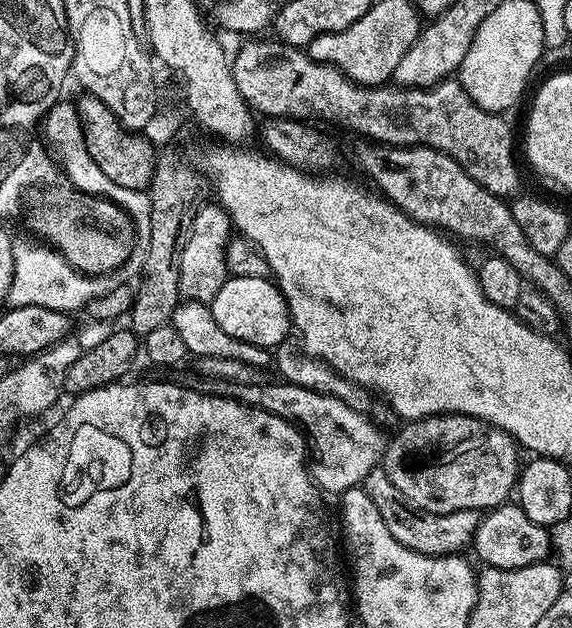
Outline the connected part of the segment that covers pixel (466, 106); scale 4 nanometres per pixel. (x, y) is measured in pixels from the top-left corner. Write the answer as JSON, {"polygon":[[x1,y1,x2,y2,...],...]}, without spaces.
{"polygon":[[247,38,242,41,239,53,233,56,231,69,241,90,241,98,256,113,264,112,264,117,290,116,307,118,321,116,325,120,336,120,353,132,367,136,368,141,378,142,384,146,413,148,426,146,436,148,446,156,452,156,465,171,485,190,494,196,511,198,519,191,519,172,515,169,515,140,511,137,511,128,503,121,498,112,486,112,466,93,458,79,448,78,432,88,414,86,368,86,351,80,341,69,331,64,317,62,307,55,303,48,294,48,278,38]]}

